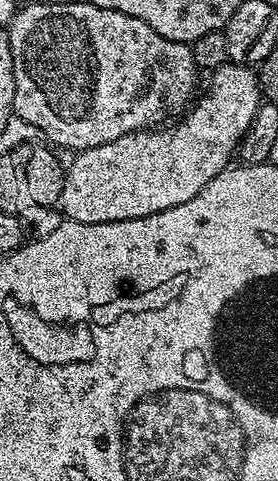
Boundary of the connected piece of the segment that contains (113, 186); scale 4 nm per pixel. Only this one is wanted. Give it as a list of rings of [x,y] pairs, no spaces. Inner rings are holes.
[[[228,62],[222,64],[221,67],[210,73],[209,80],[211,80],[211,85],[208,86],[207,93],[205,93],[203,97],[200,95],[198,99],[194,101],[193,107],[178,121],[178,123],[176,123],[180,124],[177,125],[172,132],[159,132],[163,130],[130,132],[121,138],[113,138],[113,142],[105,142],[105,146],[93,146],[89,150],[78,153],[78,155],[74,157],[71,166],[66,169],[63,197],[61,199],[61,207],[63,206],[64,212],[62,215],[68,220],[76,220],[77,222],[85,222],[86,224],[104,224],[110,220],[145,218],[149,214],[157,214],[161,210],[169,210],[173,206],[181,206],[181,202],[189,202],[189,198],[193,198],[198,194],[199,191],[210,182],[210,180],[217,178],[217,174],[221,174],[225,171],[232,163],[238,146],[243,141],[243,135],[249,130],[249,126],[253,122],[253,118],[259,109],[261,103],[261,97],[259,95],[259,77],[254,67]]]

